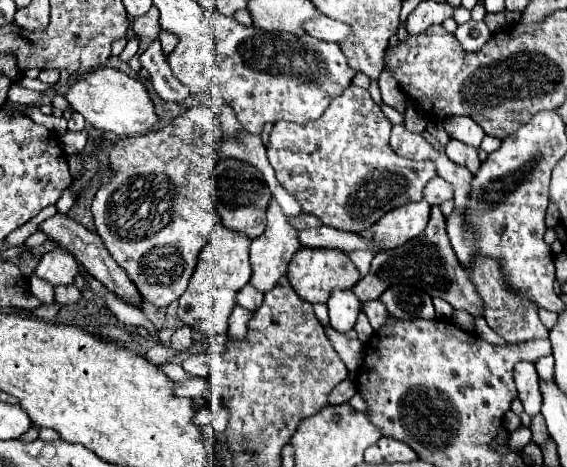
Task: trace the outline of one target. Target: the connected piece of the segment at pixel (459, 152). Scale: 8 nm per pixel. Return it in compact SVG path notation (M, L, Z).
M450 140L446 146L446 154L452 162L466 166L468 170L472 170L472 174L480 168L480 160L478 160L478 148L468 146L460 140Z

